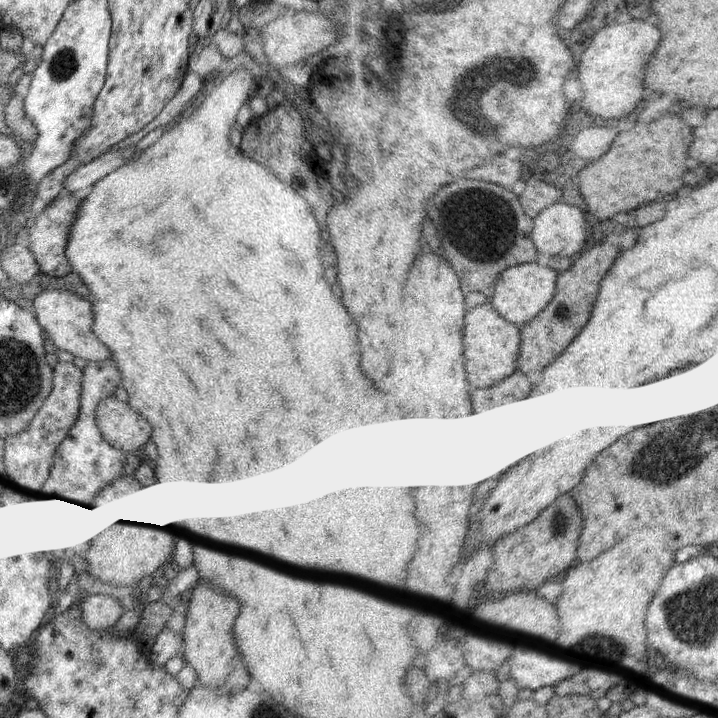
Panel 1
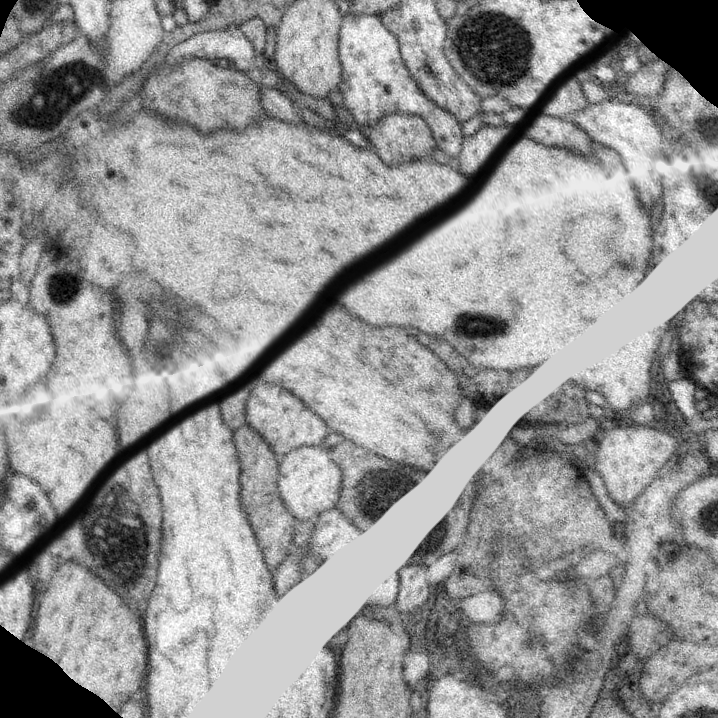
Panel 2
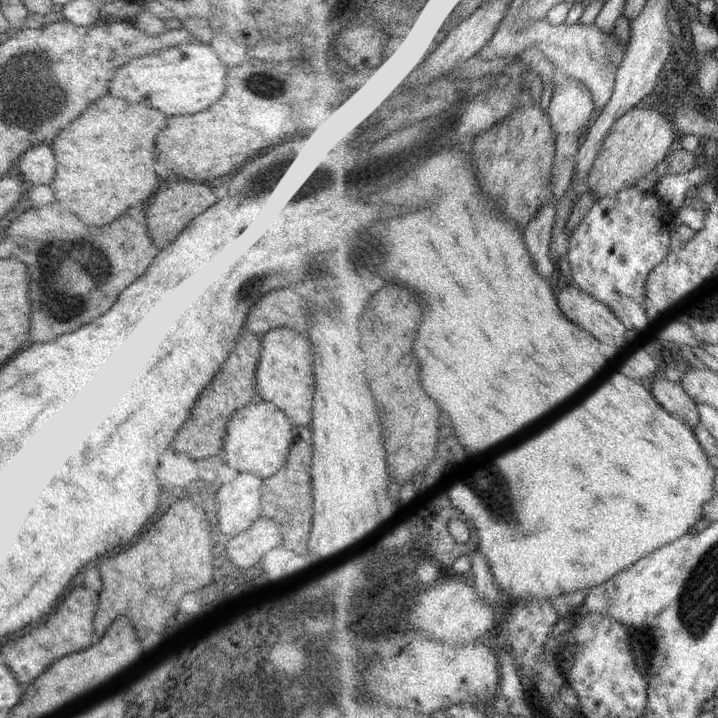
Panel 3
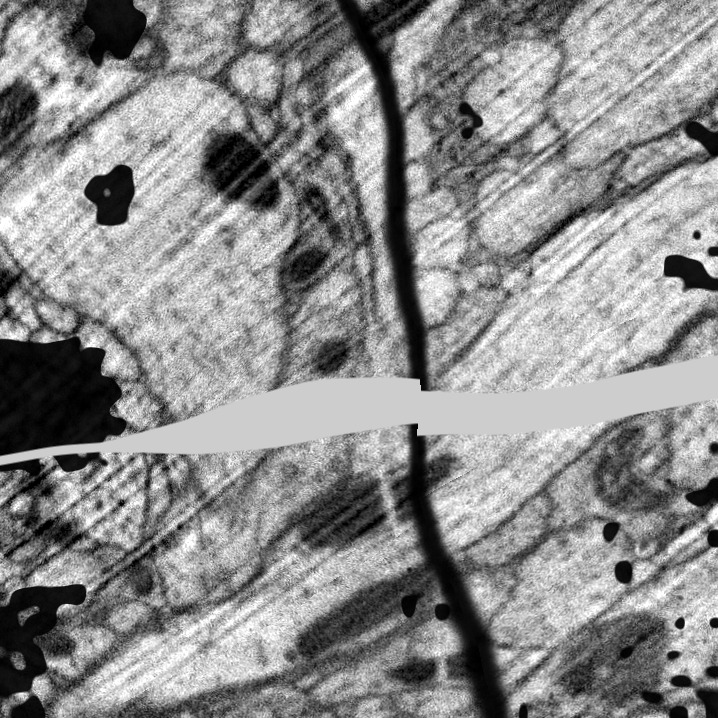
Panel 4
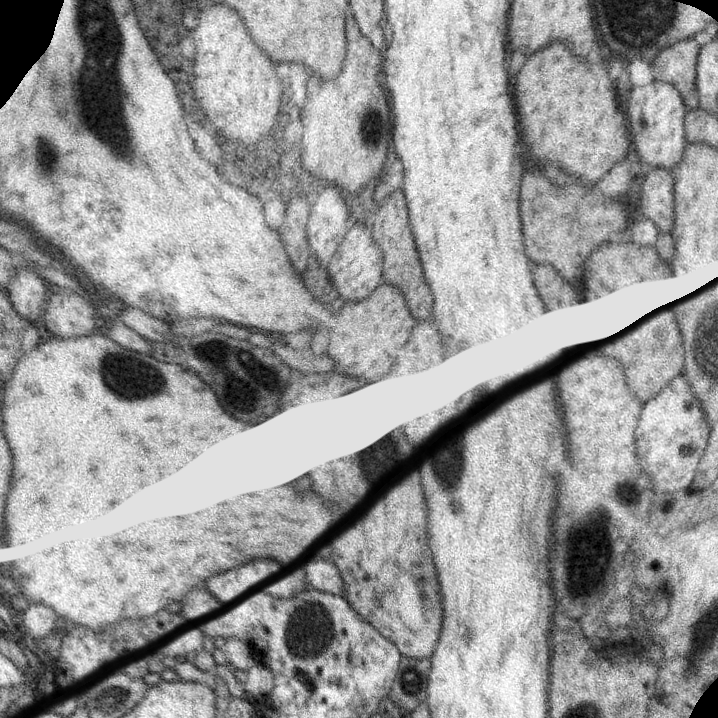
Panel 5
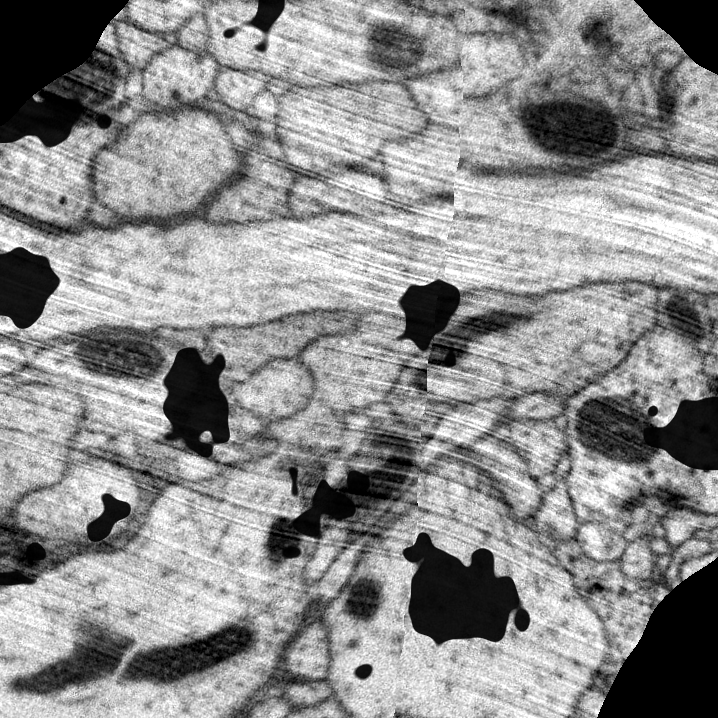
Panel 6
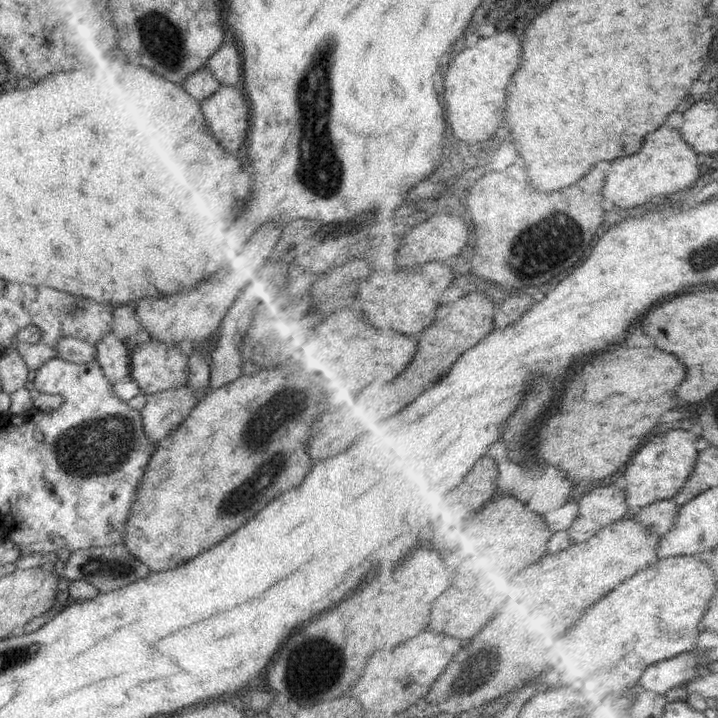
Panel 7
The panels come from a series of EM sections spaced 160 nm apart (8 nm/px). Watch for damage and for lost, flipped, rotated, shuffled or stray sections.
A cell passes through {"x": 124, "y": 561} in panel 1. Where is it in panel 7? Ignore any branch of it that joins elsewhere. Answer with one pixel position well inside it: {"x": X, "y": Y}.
{"x": 11, "y": 601}

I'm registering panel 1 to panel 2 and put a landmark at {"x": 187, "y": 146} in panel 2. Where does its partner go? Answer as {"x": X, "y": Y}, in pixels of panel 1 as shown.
{"x": 272, "y": 600}

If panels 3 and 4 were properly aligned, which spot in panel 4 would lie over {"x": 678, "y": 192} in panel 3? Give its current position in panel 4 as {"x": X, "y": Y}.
{"x": 44, "y": 527}

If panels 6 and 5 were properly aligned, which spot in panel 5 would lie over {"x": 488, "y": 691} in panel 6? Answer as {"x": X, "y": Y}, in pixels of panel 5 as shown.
{"x": 20, "y": 509}

